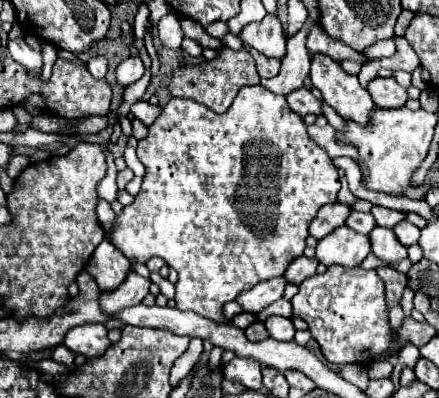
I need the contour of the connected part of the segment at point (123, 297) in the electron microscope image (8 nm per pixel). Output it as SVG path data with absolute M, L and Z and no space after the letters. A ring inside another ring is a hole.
M129 273L117 289L99 293L101 311L107 315L117 315L125 307L139 305L143 301L143 297L149 293L149 285L151 285L149 279L143 279L137 273Z

